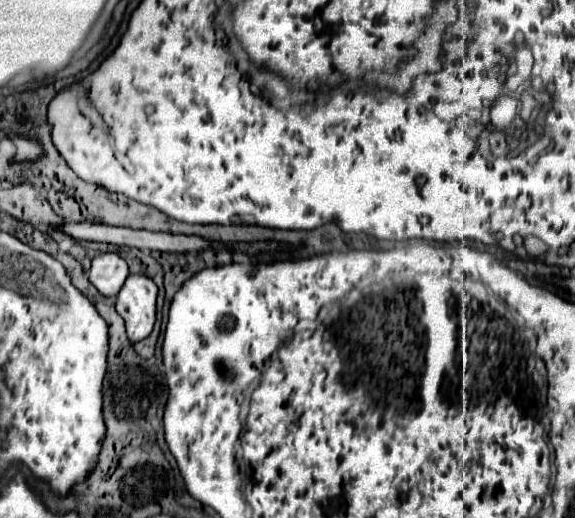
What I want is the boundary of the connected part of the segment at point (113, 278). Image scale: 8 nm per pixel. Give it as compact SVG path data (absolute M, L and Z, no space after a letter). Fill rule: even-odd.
M101 253L91 261L89 281L101 295L117 295L127 277L127 263L117 253Z

